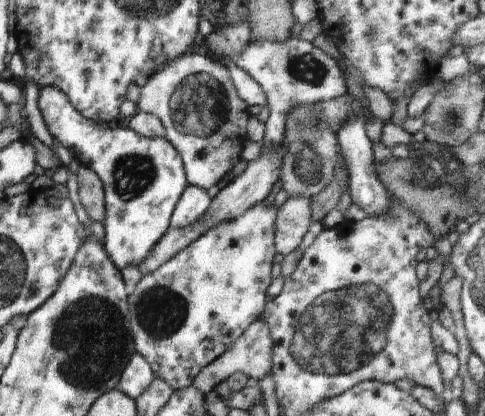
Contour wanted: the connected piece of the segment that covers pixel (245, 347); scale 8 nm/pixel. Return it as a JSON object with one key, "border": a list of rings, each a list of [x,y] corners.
{"border":[[[260,318],[252,322],[241,336],[233,342],[232,346],[222,353],[217,360],[213,360],[208,366],[202,368],[194,377],[193,385],[206,395],[207,392],[215,390],[217,383],[226,381],[235,372],[244,373],[257,382],[267,374],[271,374],[272,353],[273,342],[267,322]]]}

